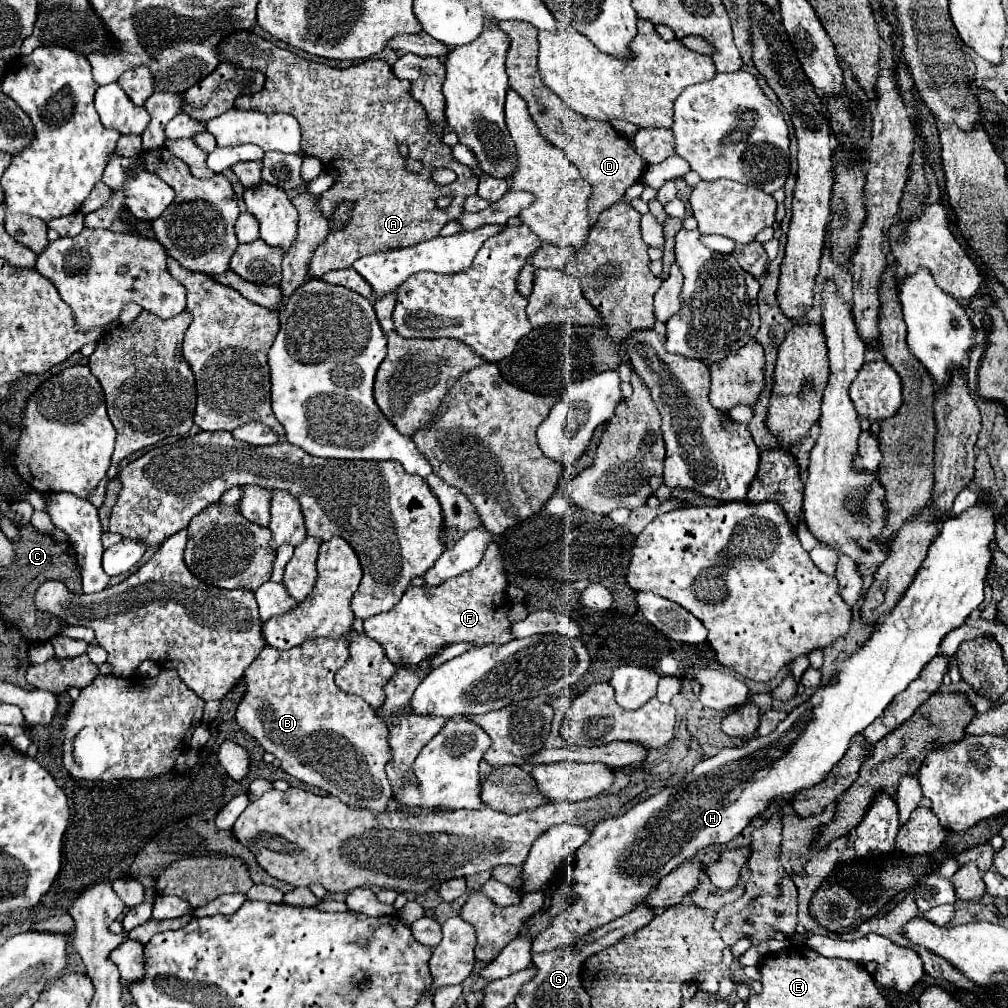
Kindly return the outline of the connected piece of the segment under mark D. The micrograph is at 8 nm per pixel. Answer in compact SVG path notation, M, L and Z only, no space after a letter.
M499 22L499 28L509 34L511 46L507 52L507 76L509 76L509 88L515 90L529 106L529 114L533 122L539 126L541 134L551 140L551 144L559 146L563 152L567 152L569 160L579 168L583 180L587 180L593 186L593 196L589 200L589 214L593 220L609 208L611 204L619 202L625 194L625 190L635 184L643 170L647 168L647 162L631 148L625 136L615 132L615 128L609 122L597 122L591 118L581 118L579 114L571 114L567 106L563 106L563 100L551 92L537 72L537 28L527 22Z

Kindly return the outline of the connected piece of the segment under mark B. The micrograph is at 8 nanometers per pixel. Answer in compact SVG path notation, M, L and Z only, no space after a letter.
M315 638L287 652L265 646L245 670L243 678L247 682L247 692L237 706L237 724L241 730L251 734L265 748L265 752L271 752L289 776L305 784L319 786L351 808L363 808L371 810L373 814L381 814L389 808L393 798L393 790L385 774L385 766L391 760L391 746L387 742L389 730L375 710L363 702L363 698L347 694L335 686L333 676L347 662L347 656L349 644L343 638Z

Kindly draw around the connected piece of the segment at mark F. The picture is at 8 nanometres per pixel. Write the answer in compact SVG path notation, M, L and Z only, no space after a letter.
M491 542L475 570L463 572L437 588L407 588L393 610L367 618L363 628L383 646L385 656L393 664L419 664L455 642L469 642L477 648L487 644L507 644L513 636L511 622L507 618L511 598L505 596L505 588L507 576L503 558L499 546Z

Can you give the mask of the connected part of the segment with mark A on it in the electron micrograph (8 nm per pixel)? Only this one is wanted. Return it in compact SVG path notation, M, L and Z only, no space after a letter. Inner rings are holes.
M251 30L227 34L217 46L217 56L219 62L261 70L265 74L261 92L235 98L237 110L293 114L301 126L301 156L319 158L323 168L337 170L333 186L317 198L319 212L329 224L333 222L337 206L355 202L347 224L341 230L329 228L327 240L315 248L309 262L311 278L321 278L329 270L349 268L357 258L379 250L415 246L435 238L447 222L463 212L465 198L477 194L479 178L469 166L459 164L451 156L451 146L441 140L447 124L443 122L429 130L431 122L423 104L411 98L411 82L395 78L385 60L367 60L349 68L331 68L299 58L299 54L279 48L275 42ZM401 144L407 144L407 156L411 160L423 164L419 172L407 168L407 158L399 152ZM443 166L457 174L453 184L439 186L431 180L431 172ZM439 196L453 196L451 208L435 208Z

